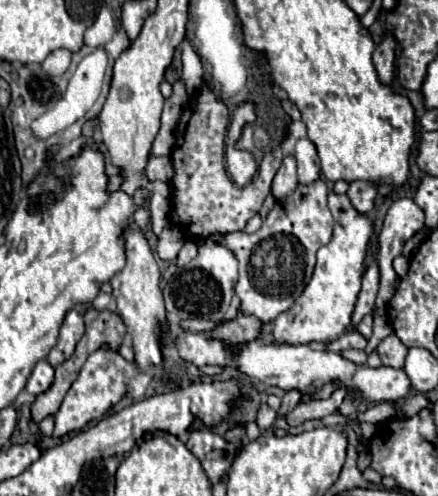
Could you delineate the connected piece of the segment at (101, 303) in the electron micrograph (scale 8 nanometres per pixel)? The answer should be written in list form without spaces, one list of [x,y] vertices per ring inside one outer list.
[[[100,291],[98,296],[92,301],[93,308],[97,311],[109,309],[114,304],[111,294]]]

